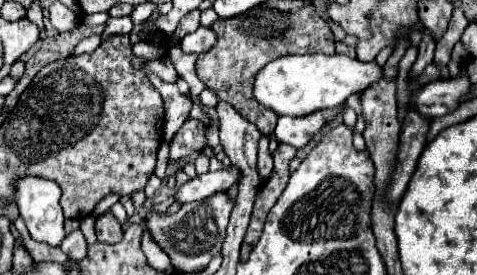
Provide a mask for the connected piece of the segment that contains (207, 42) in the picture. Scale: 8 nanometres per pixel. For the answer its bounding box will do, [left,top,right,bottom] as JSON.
[181,27,217,53]

